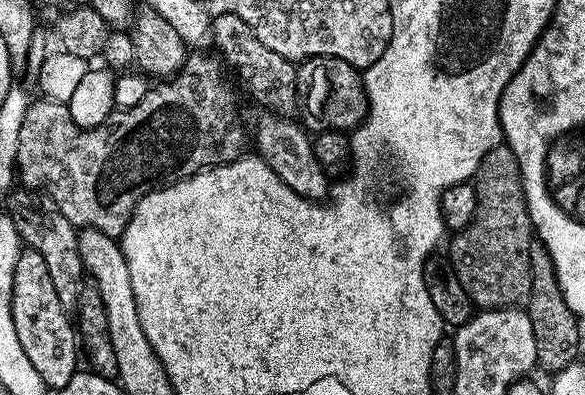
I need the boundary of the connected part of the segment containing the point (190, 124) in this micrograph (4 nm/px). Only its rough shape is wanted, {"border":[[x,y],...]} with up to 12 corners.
{"border":[[192,53],[81,130],[30,103],[16,167],[118,239],[152,184],[244,157],[219,66]]}

